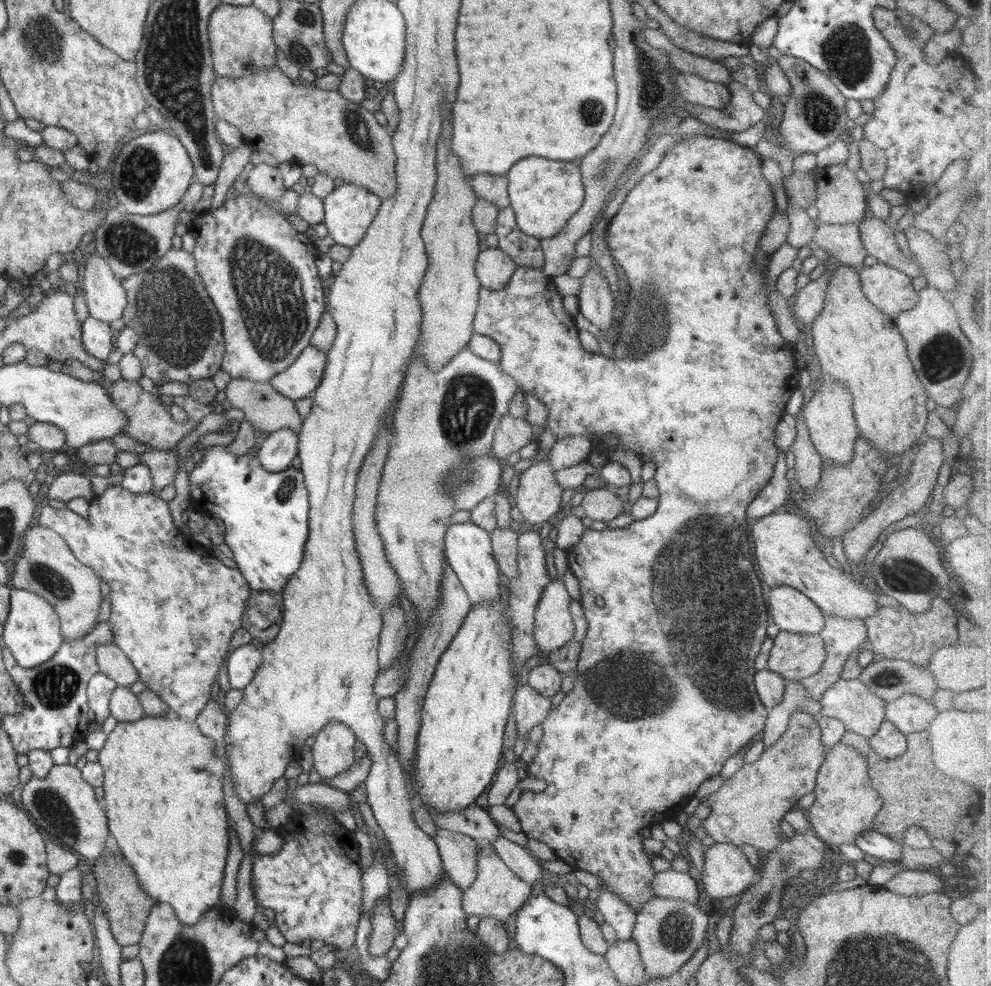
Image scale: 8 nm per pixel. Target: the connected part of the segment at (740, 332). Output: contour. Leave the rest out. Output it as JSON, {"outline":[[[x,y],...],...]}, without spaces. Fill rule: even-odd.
{"outline":[[[694,136],[690,139],[686,139],[686,141],[682,141],[682,143],[677,143],[670,149],[668,152],[668,158],[662,158],[662,164],[652,172],[652,174],[646,174],[632,190],[630,190],[624,200],[624,202],[620,205],[620,209],[618,212],[608,221],[607,230],[606,230],[606,244],[608,246],[608,250],[610,252],[610,256],[612,256],[615,262],[618,262],[618,266],[624,270],[624,274],[628,277],[628,300],[624,300],[624,320],[622,321],[622,325],[620,325],[620,336],[614,347],[614,357],[610,359],[603,355],[602,353],[596,354],[595,352],[588,352],[579,341],[579,330],[576,327],[575,319],[568,315],[566,311],[564,311],[564,307],[562,305],[563,296],[556,290],[556,287],[553,284],[553,279],[546,275],[542,269],[530,268],[526,266],[517,266],[516,270],[512,273],[508,284],[502,290],[488,290],[486,288],[481,288],[479,290],[479,299],[477,302],[477,311],[475,314],[475,319],[473,320],[473,329],[476,332],[489,336],[492,340],[495,340],[500,345],[500,352],[501,352],[501,359],[499,360],[498,364],[500,368],[507,374],[510,375],[518,384],[519,387],[523,388],[523,392],[525,395],[536,396],[536,398],[546,406],[546,410],[548,410],[548,421],[546,423],[545,429],[550,429],[554,433],[556,437],[556,441],[562,440],[562,438],[566,438],[566,436],[584,436],[586,440],[590,441],[590,453],[595,452],[596,454],[604,454],[610,458],[610,454],[614,450],[619,450],[618,447],[608,447],[606,445],[606,438],[616,438],[616,440],[620,441],[620,449],[633,452],[636,457],[641,460],[644,458],[652,459],[654,462],[654,466],[656,466],[656,473],[654,473],[653,480],[656,482],[656,486],[659,489],[659,496],[657,498],[658,507],[656,508],[656,512],[652,514],[652,516],[643,519],[643,520],[635,520],[634,522],[626,527],[617,528],[617,529],[610,529],[606,528],[604,530],[592,530],[590,527],[585,527],[580,540],[574,545],[571,546],[566,550],[567,554],[567,563],[570,570],[576,578],[578,578],[578,583],[580,584],[580,598],[579,602],[583,607],[584,614],[588,623],[587,628],[587,635],[581,641],[581,651],[579,654],[579,659],[577,662],[577,667],[575,668],[575,674],[577,677],[575,678],[574,687],[571,691],[565,694],[565,697],[560,701],[558,706],[552,706],[549,710],[549,713],[544,719],[544,723],[542,723],[542,729],[544,734],[542,735],[542,739],[537,744],[538,746],[538,753],[532,759],[532,762],[528,764],[528,777],[530,778],[539,778],[546,781],[546,788],[539,793],[532,792],[530,790],[522,791],[520,798],[516,804],[510,808],[511,814],[515,817],[515,820],[518,820],[521,824],[521,831],[527,836],[527,838],[534,838],[534,840],[539,840],[540,842],[544,842],[547,844],[566,864],[569,864],[574,869],[580,869],[586,872],[589,872],[591,875],[597,876],[601,878],[601,881],[610,889],[615,892],[616,895],[620,896],[621,899],[625,900],[625,903],[632,909],[634,912],[639,911],[639,908],[643,907],[643,904],[650,900],[655,894],[652,892],[651,884],[654,880],[655,874],[657,873],[656,870],[653,869],[651,865],[652,855],[648,855],[647,852],[644,852],[644,845],[643,840],[639,835],[640,830],[642,828],[646,828],[652,826],[654,823],[662,823],[664,820],[673,819],[675,815],[680,813],[683,810],[684,806],[687,806],[689,803],[695,802],[694,794],[700,788],[700,784],[704,782],[704,780],[708,780],[708,778],[712,778],[715,774],[719,774],[724,766],[724,763],[731,757],[738,754],[738,750],[742,750],[744,746],[746,746],[750,741],[753,740],[755,734],[758,734],[760,730],[764,730],[765,721],[767,718],[768,709],[761,703],[759,696],[757,695],[757,691],[755,690],[755,684],[753,680],[755,679],[755,672],[757,671],[754,666],[754,658],[758,656],[760,652],[762,643],[764,639],[767,637],[766,628],[770,624],[770,614],[768,610],[766,610],[766,602],[764,602],[764,598],[762,598],[762,590],[760,590],[760,582],[762,588],[769,588],[769,586],[762,580],[762,574],[760,574],[760,569],[758,568],[758,562],[756,562],[756,555],[754,554],[754,542],[750,540],[752,538],[749,536],[748,538],[738,538],[738,536],[746,536],[746,532],[752,531],[752,526],[758,522],[759,519],[757,518],[749,518],[746,515],[746,510],[748,510],[748,505],[752,503],[752,500],[756,499],[756,495],[772,480],[772,476],[774,475],[774,468],[775,464],[777,463],[779,449],[775,446],[775,428],[782,415],[785,413],[786,402],[790,400],[790,396],[792,393],[799,388],[798,380],[799,380],[799,370],[796,366],[796,357],[795,357],[795,350],[796,348],[794,345],[788,345],[782,335],[778,332],[777,324],[775,318],[772,316],[770,307],[768,306],[768,295],[767,295],[767,280],[766,275],[762,270],[758,270],[756,268],[756,264],[754,264],[754,258],[752,258],[752,252],[756,252],[756,246],[758,246],[758,240],[760,240],[760,236],[762,236],[762,232],[766,230],[766,222],[770,220],[772,213],[774,212],[775,208],[775,200],[773,195],[773,190],[771,186],[768,184],[768,181],[764,178],[761,173],[761,161],[762,157],[756,153],[753,149],[748,147],[743,147],[738,145],[738,143],[734,143],[729,141],[728,139],[722,137],[704,137],[704,136]],[[714,528],[718,528],[718,532],[724,528],[724,536],[722,534],[714,534]],[[698,538],[704,538],[702,542],[698,542]],[[680,674],[686,674],[686,676],[690,676],[692,680],[690,680],[690,686],[688,686],[688,680],[686,680],[686,676],[680,676]]]}

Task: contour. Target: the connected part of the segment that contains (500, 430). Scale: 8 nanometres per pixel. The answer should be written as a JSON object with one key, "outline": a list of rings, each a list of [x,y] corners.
{"outline":[[[506,413],[494,431],[489,453],[497,459],[508,459],[511,454],[519,452],[522,447],[532,441],[530,426],[525,418],[518,418]]]}

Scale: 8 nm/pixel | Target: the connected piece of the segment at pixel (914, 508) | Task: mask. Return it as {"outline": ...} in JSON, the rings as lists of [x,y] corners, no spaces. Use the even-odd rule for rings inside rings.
{"outline":[[[927,436],[923,438],[904,484],[892,489],[876,509],[870,512],[858,525],[843,534],[838,548],[846,554],[846,560],[860,562],[860,558],[864,558],[868,554],[868,550],[874,546],[875,540],[887,526],[901,520],[904,521],[908,516],[917,513],[928,502],[930,494],[933,493],[939,470],[944,464],[942,440]]]}

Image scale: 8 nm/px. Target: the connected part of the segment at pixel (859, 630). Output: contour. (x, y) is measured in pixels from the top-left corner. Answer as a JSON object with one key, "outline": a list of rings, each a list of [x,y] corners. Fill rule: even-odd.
{"outline":[[[823,612],[823,617],[825,625],[819,635],[826,651],[825,661],[816,674],[798,680],[816,702],[840,679],[848,655],[867,641],[867,628],[862,618],[840,618],[831,612]]]}

